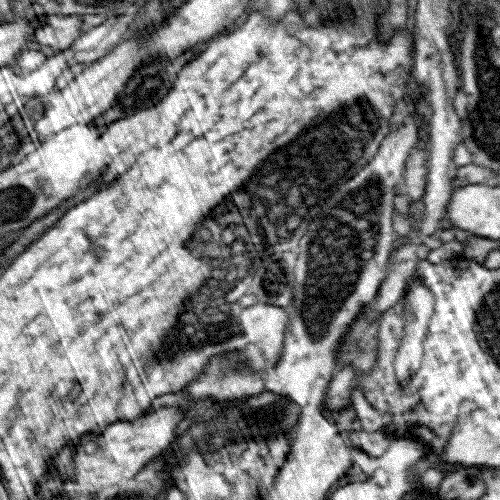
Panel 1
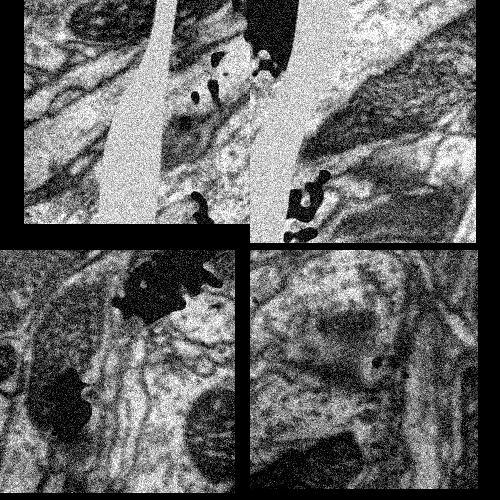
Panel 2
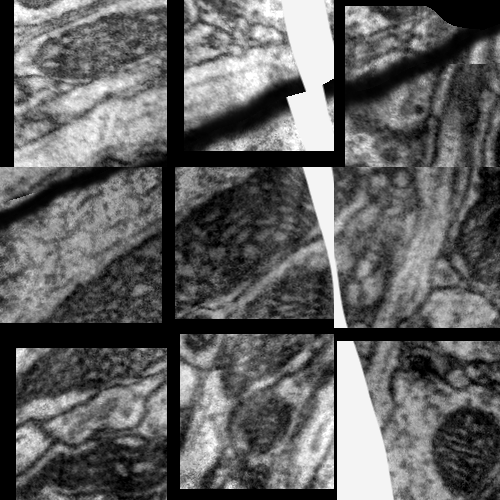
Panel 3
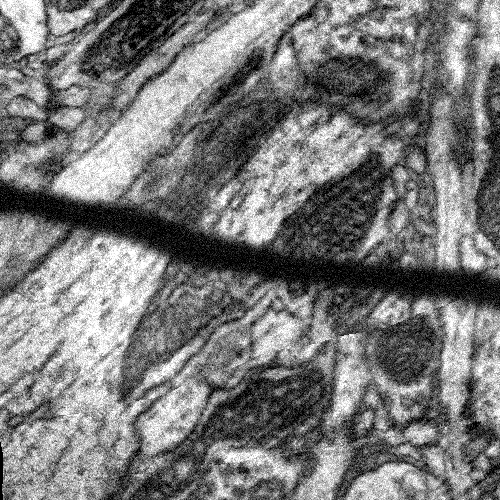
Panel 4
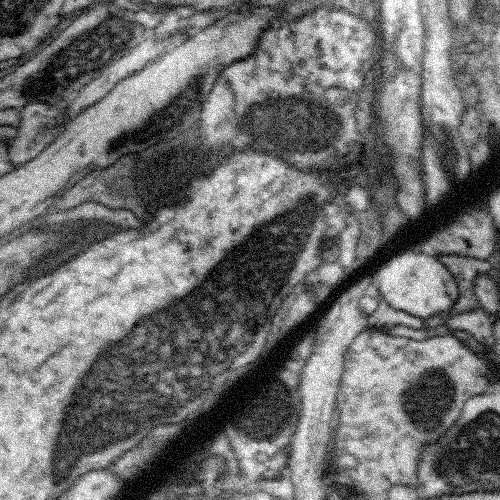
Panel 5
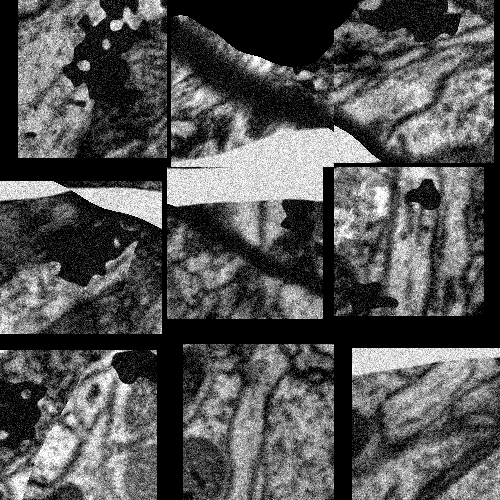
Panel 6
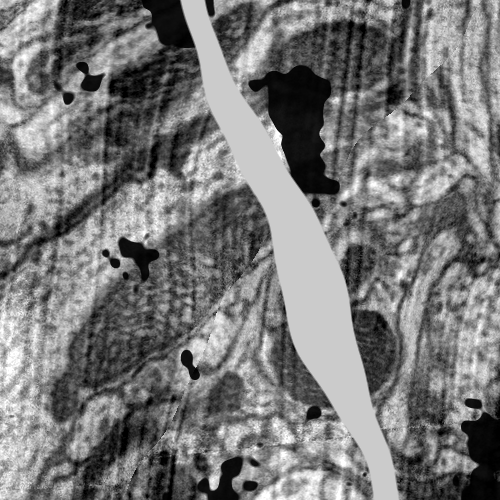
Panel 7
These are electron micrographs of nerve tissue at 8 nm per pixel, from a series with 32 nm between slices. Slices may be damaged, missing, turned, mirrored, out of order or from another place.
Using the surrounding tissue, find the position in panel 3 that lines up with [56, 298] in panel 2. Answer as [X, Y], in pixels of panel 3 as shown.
[281, 270]

